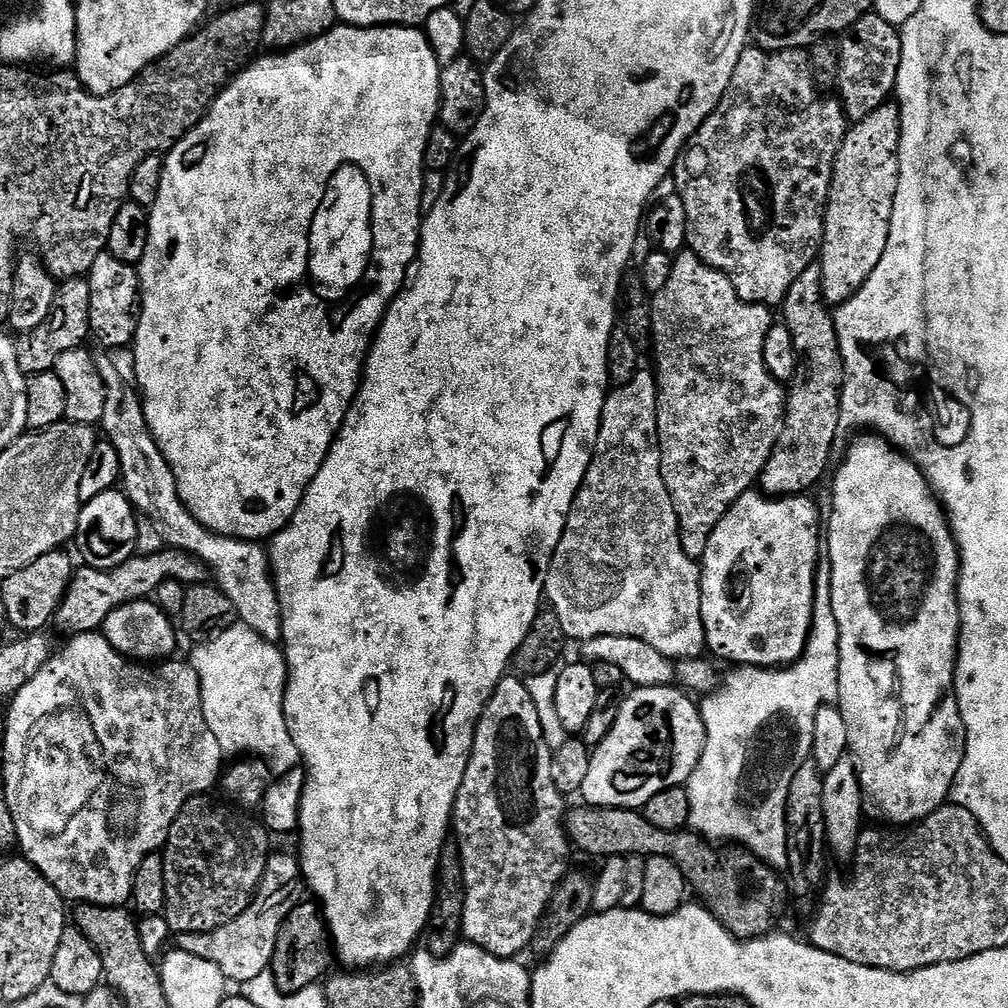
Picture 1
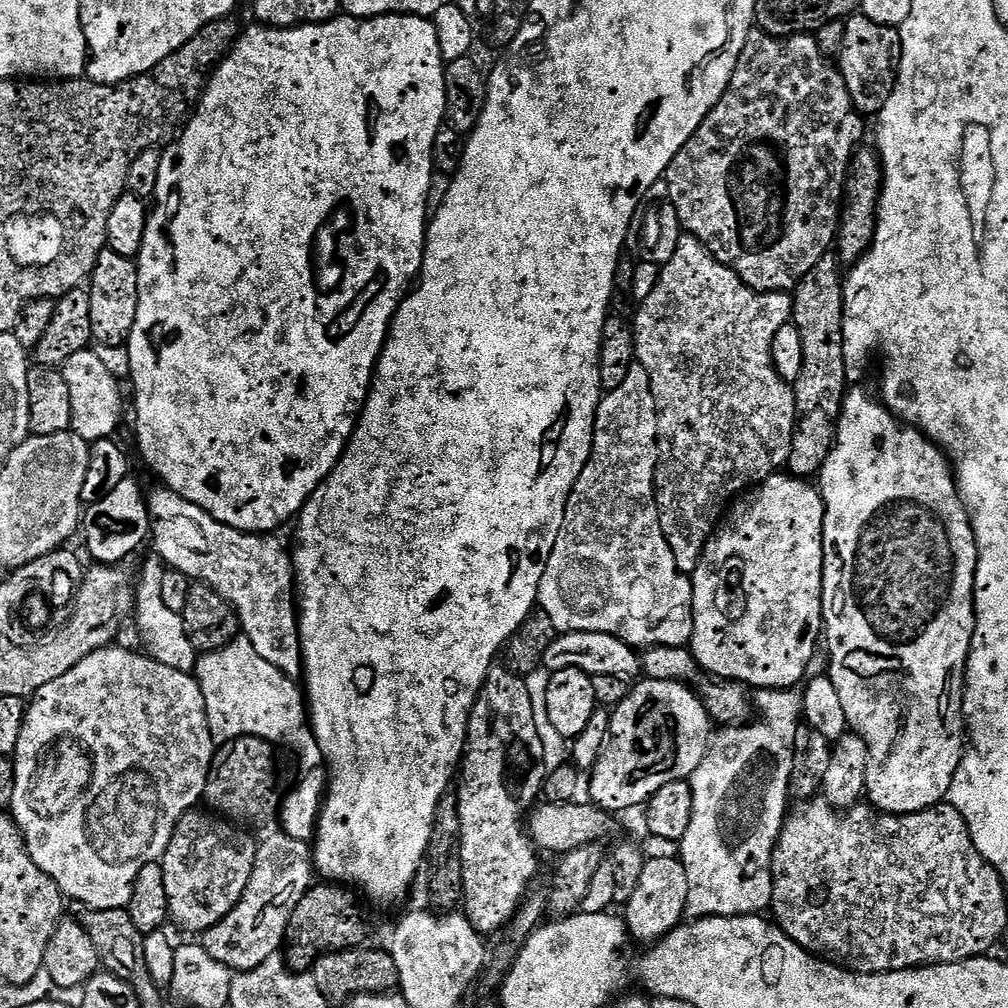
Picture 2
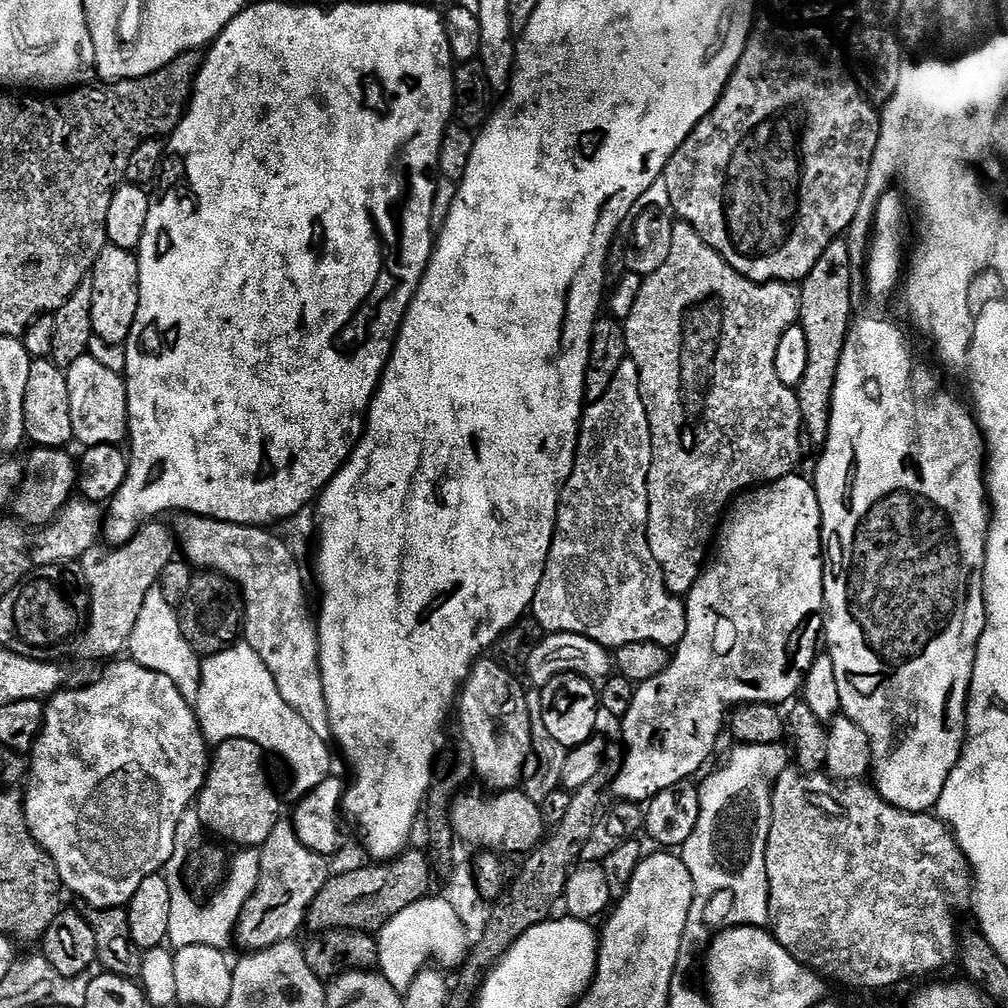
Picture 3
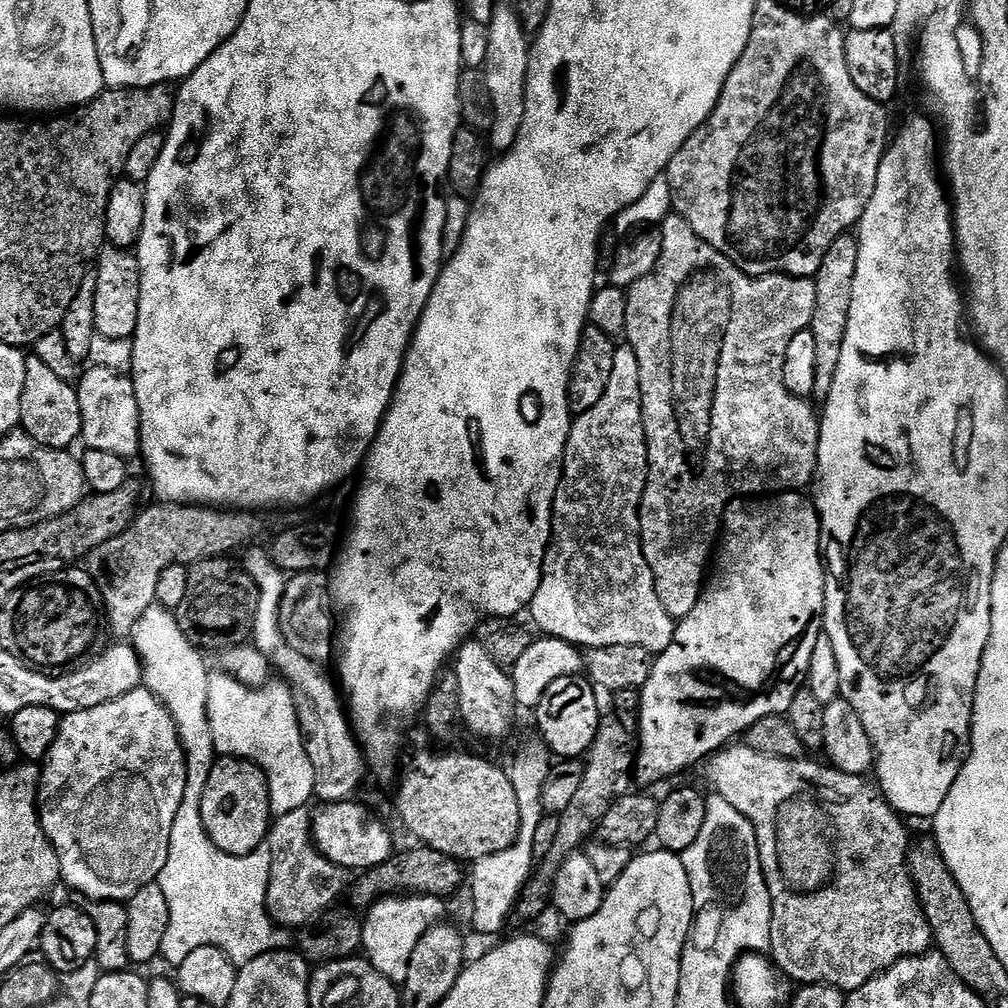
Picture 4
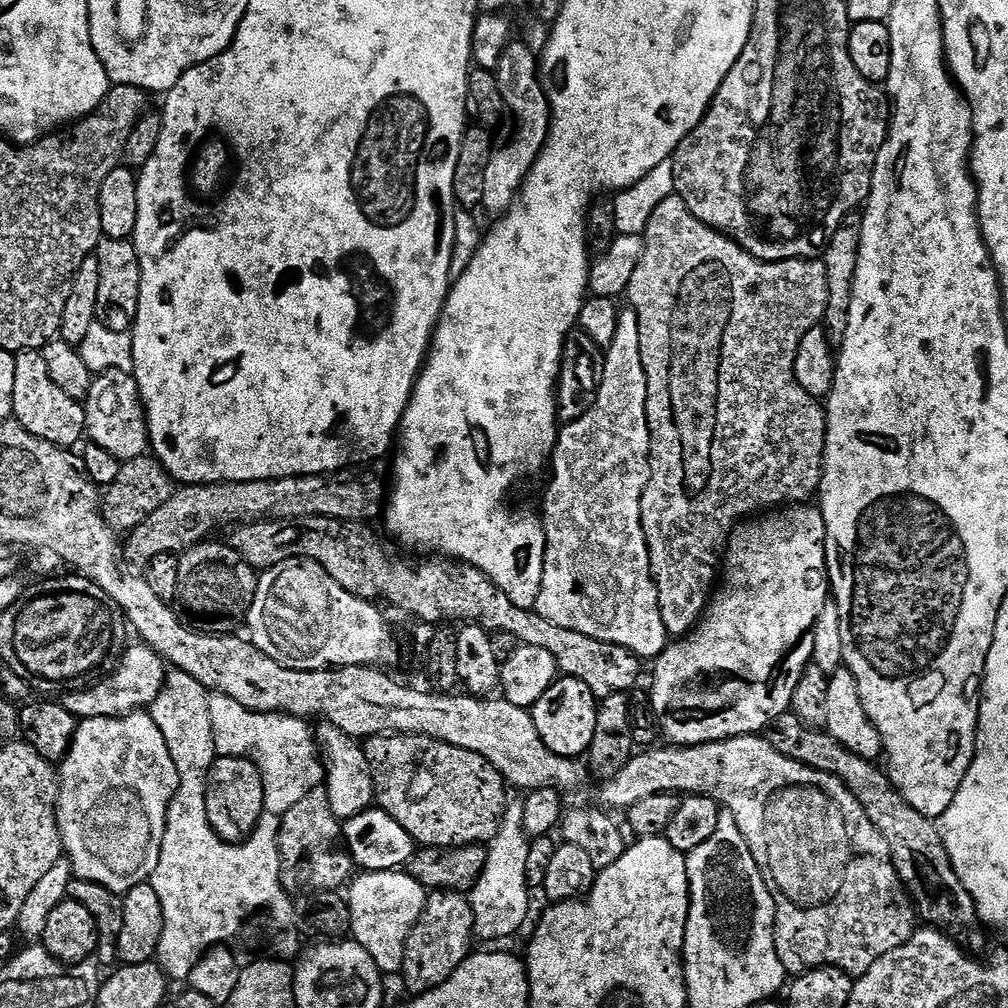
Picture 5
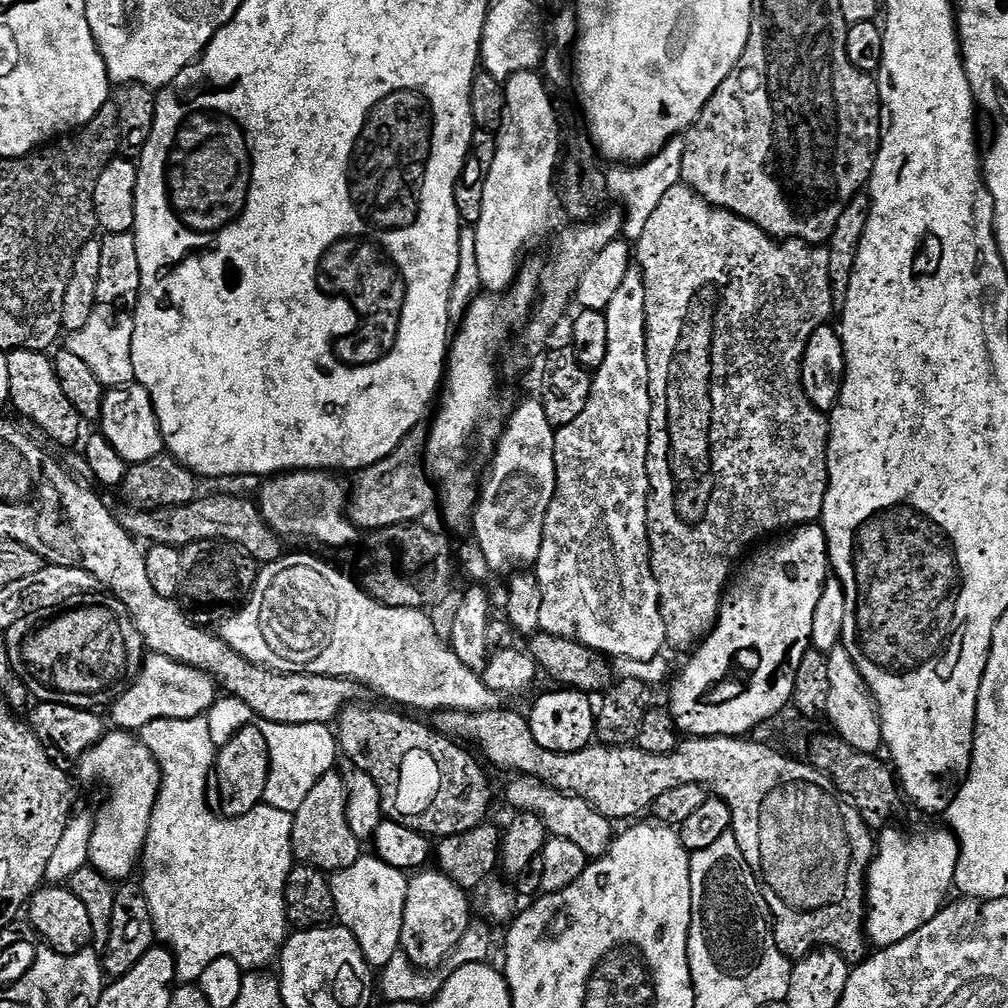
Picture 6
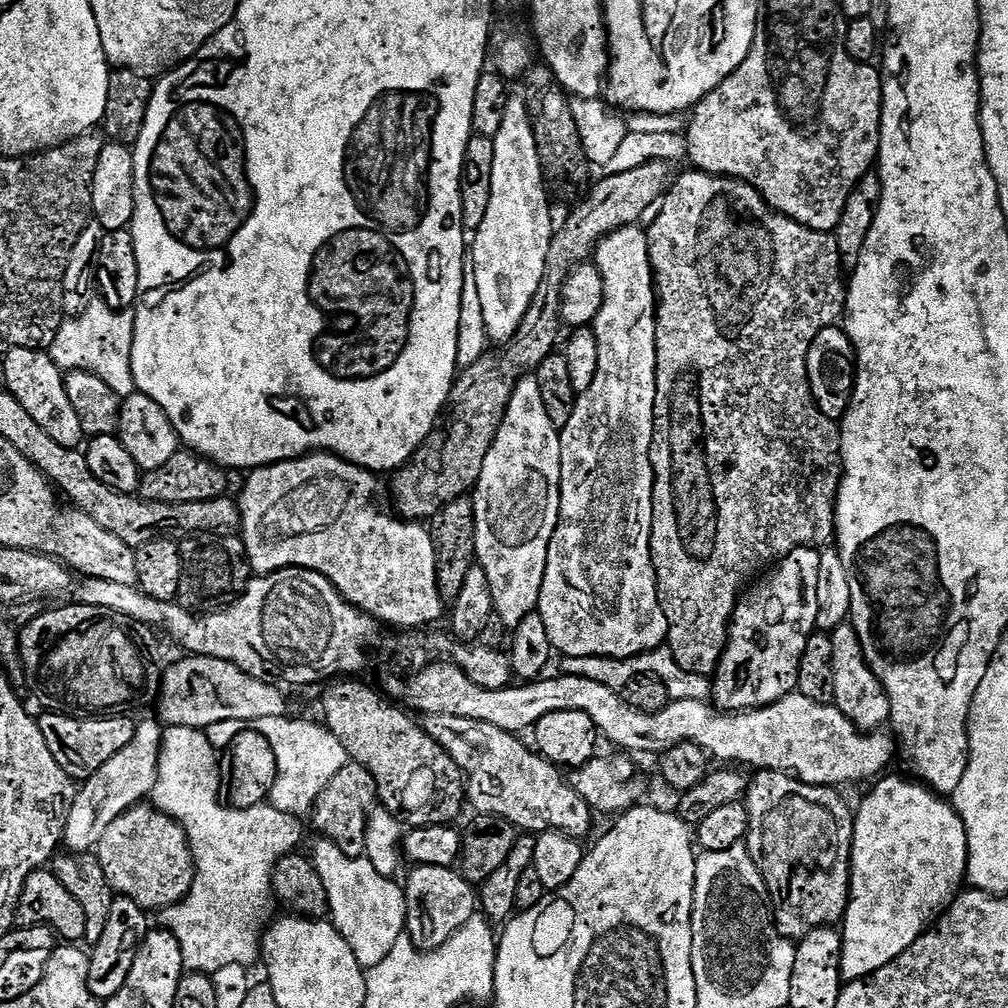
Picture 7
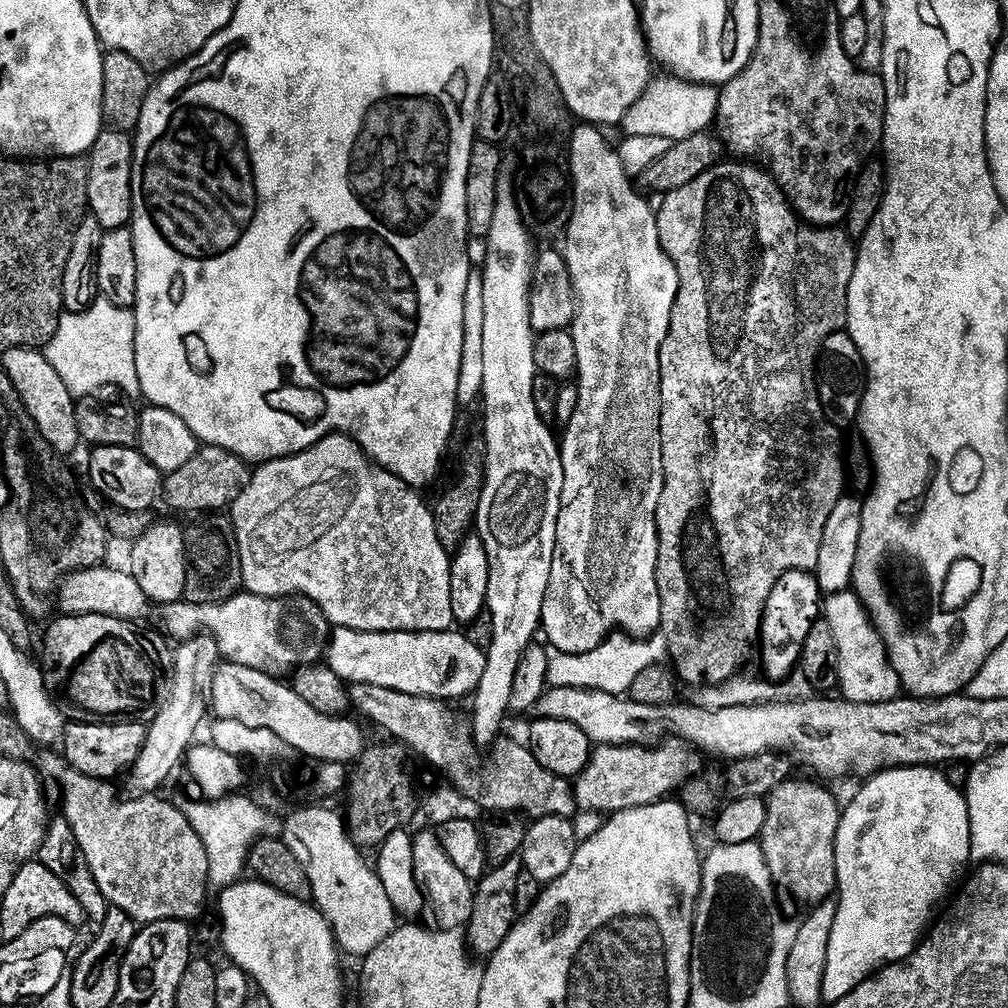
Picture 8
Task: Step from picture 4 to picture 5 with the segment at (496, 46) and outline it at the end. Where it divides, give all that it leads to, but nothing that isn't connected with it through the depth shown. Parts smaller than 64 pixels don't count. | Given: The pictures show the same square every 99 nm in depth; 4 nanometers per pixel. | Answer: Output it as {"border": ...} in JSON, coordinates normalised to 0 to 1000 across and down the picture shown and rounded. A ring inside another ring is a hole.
{"border":[[[519,42],[505,43],[490,68],[494,89],[498,91],[501,112],[508,115],[508,136],[501,143],[493,142],[488,148],[486,165],[482,165],[482,192],[479,205],[491,212],[503,211],[504,205],[516,192],[521,177],[536,155],[548,125],[548,110],[534,63],[534,56]]]}

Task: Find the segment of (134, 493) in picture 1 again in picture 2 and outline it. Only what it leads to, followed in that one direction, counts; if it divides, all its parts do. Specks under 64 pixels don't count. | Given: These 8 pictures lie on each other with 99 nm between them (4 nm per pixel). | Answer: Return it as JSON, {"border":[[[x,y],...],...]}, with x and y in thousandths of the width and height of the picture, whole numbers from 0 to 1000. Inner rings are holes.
{"border":[[[155,482],[145,492],[147,500],[147,520],[151,523],[151,540],[154,551],[167,563],[185,569],[191,577],[204,579],[220,589],[224,597],[234,605],[234,612],[238,614],[238,622],[246,636],[268,657],[270,661],[284,668],[290,674],[297,674],[301,670],[301,650],[299,647],[298,622],[296,608],[296,591],[294,588],[293,563],[287,545],[283,545],[274,530],[255,530],[232,526],[210,512],[203,512],[200,505],[185,498],[174,486],[166,482]]]}

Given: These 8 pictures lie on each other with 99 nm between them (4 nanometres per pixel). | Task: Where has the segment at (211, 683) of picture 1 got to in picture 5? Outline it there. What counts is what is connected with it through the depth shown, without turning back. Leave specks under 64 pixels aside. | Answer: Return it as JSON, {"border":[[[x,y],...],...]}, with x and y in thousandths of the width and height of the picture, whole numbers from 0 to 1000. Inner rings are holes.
{"border":[[[214,688],[208,693],[208,716],[217,749],[245,751],[259,766],[263,778],[262,805],[266,810],[282,810],[288,800],[322,777],[320,756],[305,713],[280,706],[250,706],[232,696],[232,692]]]}

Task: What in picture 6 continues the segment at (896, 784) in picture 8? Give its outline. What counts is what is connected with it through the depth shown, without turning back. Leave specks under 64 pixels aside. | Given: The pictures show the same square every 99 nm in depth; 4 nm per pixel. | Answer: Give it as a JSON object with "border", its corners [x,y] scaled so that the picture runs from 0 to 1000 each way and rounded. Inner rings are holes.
{"border":[[[889,819],[878,820],[872,826],[859,870],[859,929],[864,936],[865,933],[869,936],[870,941],[882,940],[903,931],[907,923],[923,915],[923,911],[938,900],[941,892],[940,884],[943,886],[948,876],[948,860],[952,850],[952,837],[939,820],[921,821],[918,825],[896,825],[885,820]]]}

